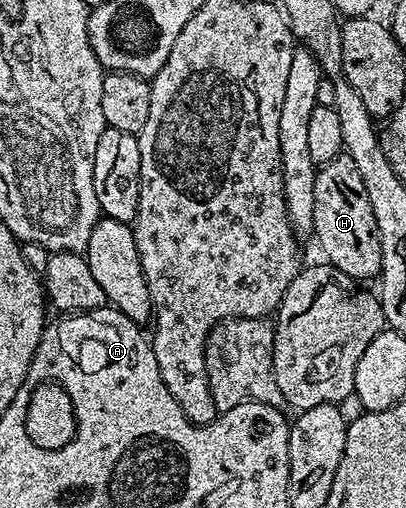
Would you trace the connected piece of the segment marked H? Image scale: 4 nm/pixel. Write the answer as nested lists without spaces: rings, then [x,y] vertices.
[[[340,155],[329,163],[318,166],[313,183],[313,234],[319,240],[326,264],[337,267],[356,283],[378,278],[381,271],[381,239],[377,219],[373,219],[373,206],[365,192],[365,183],[357,172],[357,163]]]

